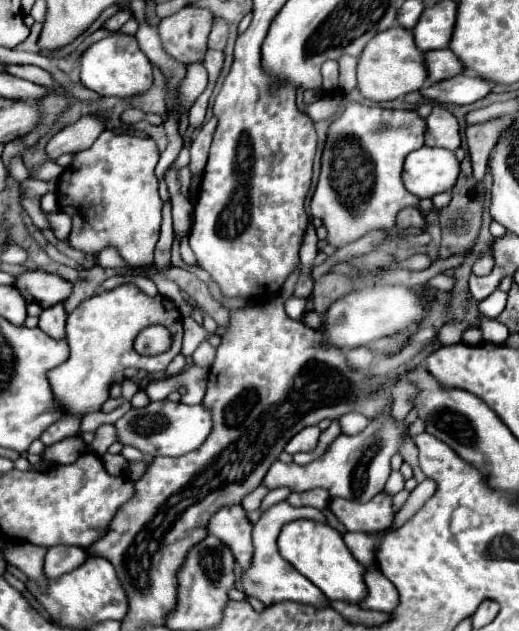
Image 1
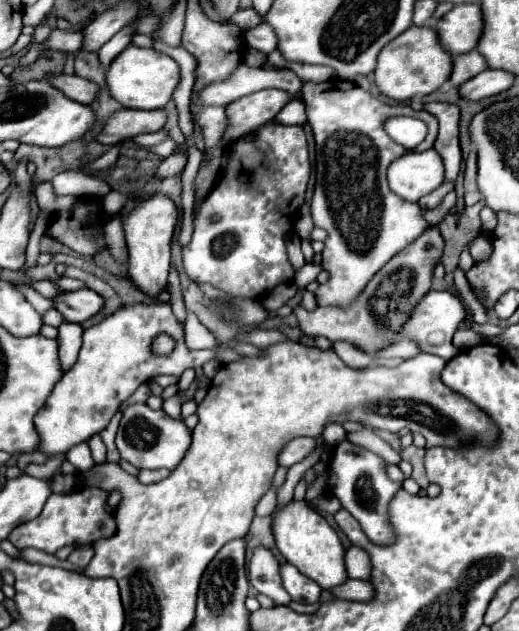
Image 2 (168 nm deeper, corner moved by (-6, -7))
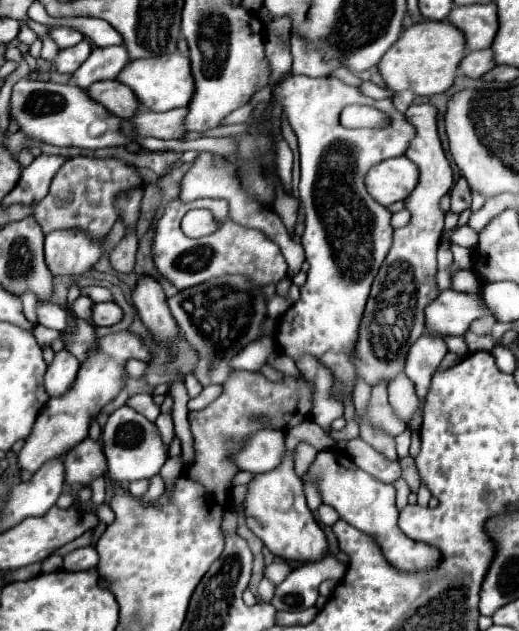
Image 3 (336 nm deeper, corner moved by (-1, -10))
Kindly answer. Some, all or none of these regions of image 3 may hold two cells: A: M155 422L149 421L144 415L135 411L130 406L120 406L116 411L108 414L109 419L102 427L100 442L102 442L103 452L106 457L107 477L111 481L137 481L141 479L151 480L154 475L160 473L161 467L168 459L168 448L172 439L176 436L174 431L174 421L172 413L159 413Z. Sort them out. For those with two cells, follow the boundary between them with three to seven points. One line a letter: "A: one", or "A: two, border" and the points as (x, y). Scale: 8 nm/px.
A: two, border (154, 422), (162, 443), (167, 450)

